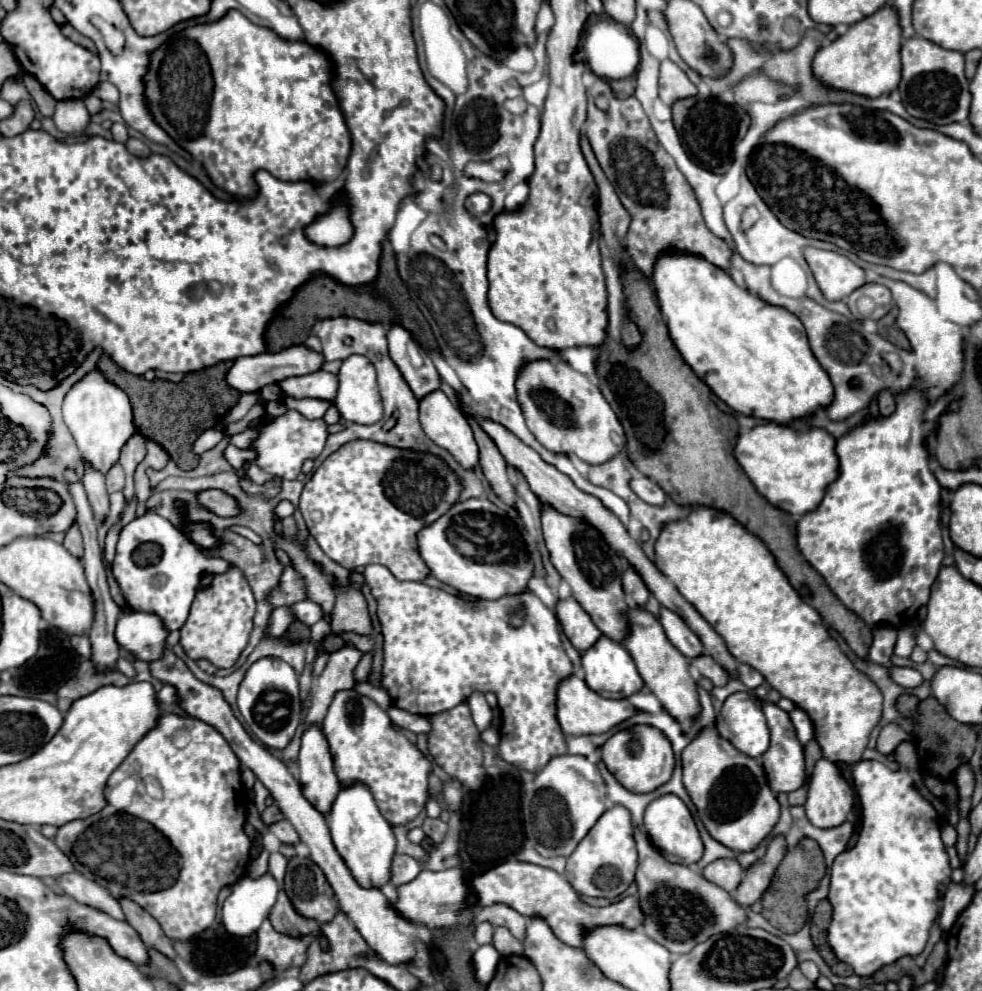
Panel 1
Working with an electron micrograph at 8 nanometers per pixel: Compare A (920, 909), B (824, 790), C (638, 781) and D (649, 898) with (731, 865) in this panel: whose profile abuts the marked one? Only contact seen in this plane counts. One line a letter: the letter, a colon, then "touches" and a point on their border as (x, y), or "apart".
A: apart
B: apart
C: apart
D: touches (713, 883)

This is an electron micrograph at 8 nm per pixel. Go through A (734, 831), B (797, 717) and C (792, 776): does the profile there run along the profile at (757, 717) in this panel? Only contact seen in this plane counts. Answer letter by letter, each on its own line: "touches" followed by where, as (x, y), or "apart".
A: touches (741, 751)
B: apart
C: touches (769, 742)

